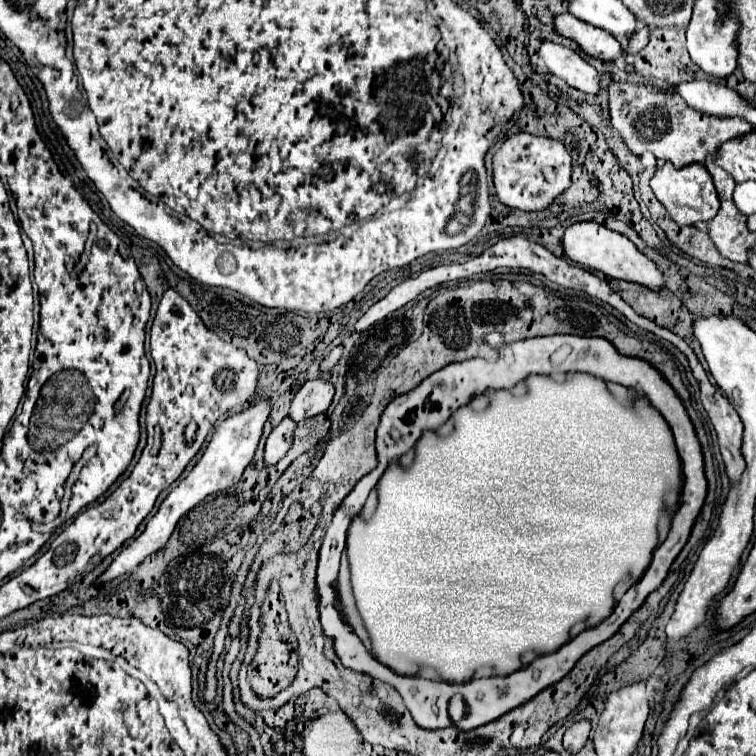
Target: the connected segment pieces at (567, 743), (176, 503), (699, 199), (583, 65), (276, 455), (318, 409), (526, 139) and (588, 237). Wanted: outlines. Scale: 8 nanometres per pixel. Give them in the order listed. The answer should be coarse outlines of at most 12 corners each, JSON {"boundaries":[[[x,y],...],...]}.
{"boundaries":[[[578,721],[564,733],[564,749],[576,755],[584,747],[590,721]],[[270,401],[218,425],[194,469],[94,581],[132,573],[182,515],[234,487],[254,457]],[[664,163],[650,187],[678,225],[720,209],[702,163]],[[542,41],[538,55],[556,77],[590,95],[598,71],[570,47]],[[286,417],[268,435],[264,465],[276,465],[292,447],[296,425]],[[306,381],[288,417],[294,423],[324,413],[334,397],[332,383]],[[524,131],[492,157],[496,195],[546,209],[570,187],[564,143]],[[596,221],[568,225],[562,247],[606,277],[664,285],[654,261]]]}

